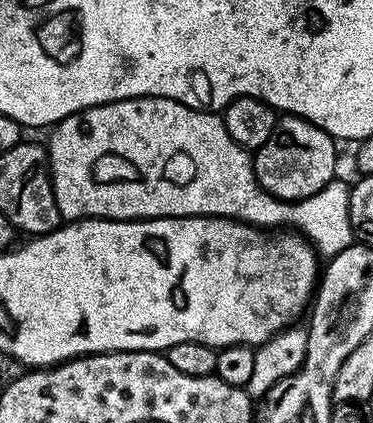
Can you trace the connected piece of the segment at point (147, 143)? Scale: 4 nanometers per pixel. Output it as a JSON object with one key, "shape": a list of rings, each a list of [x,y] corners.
{"shape":[[[137,96],[127,100],[117,100],[111,104],[97,104],[95,108],[85,108],[83,112],[72,114],[64,118],[59,124],[53,125],[49,133],[48,155],[50,158],[50,181],[56,194],[56,206],[60,210],[63,221],[76,220],[141,220],[143,218],[157,218],[159,216],[227,216],[230,220],[239,220],[242,224],[253,224],[263,230],[293,230],[300,236],[305,236],[314,247],[319,257],[329,258],[340,254],[349,244],[355,243],[356,237],[350,221],[350,189],[341,178],[328,181],[316,194],[303,200],[281,200],[268,194],[258,184],[254,173],[254,162],[251,153],[242,148],[228,134],[221,115],[213,112],[201,112],[195,108],[184,106],[175,100],[160,98],[159,96]]]}

